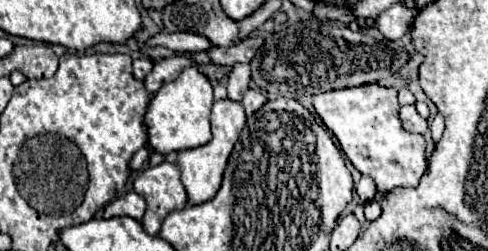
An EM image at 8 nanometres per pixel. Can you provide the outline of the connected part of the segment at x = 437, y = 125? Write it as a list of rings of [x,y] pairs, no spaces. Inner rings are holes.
[[[440,112],[437,113],[436,117],[430,125],[430,131],[434,143],[437,143],[444,131],[444,118]]]

